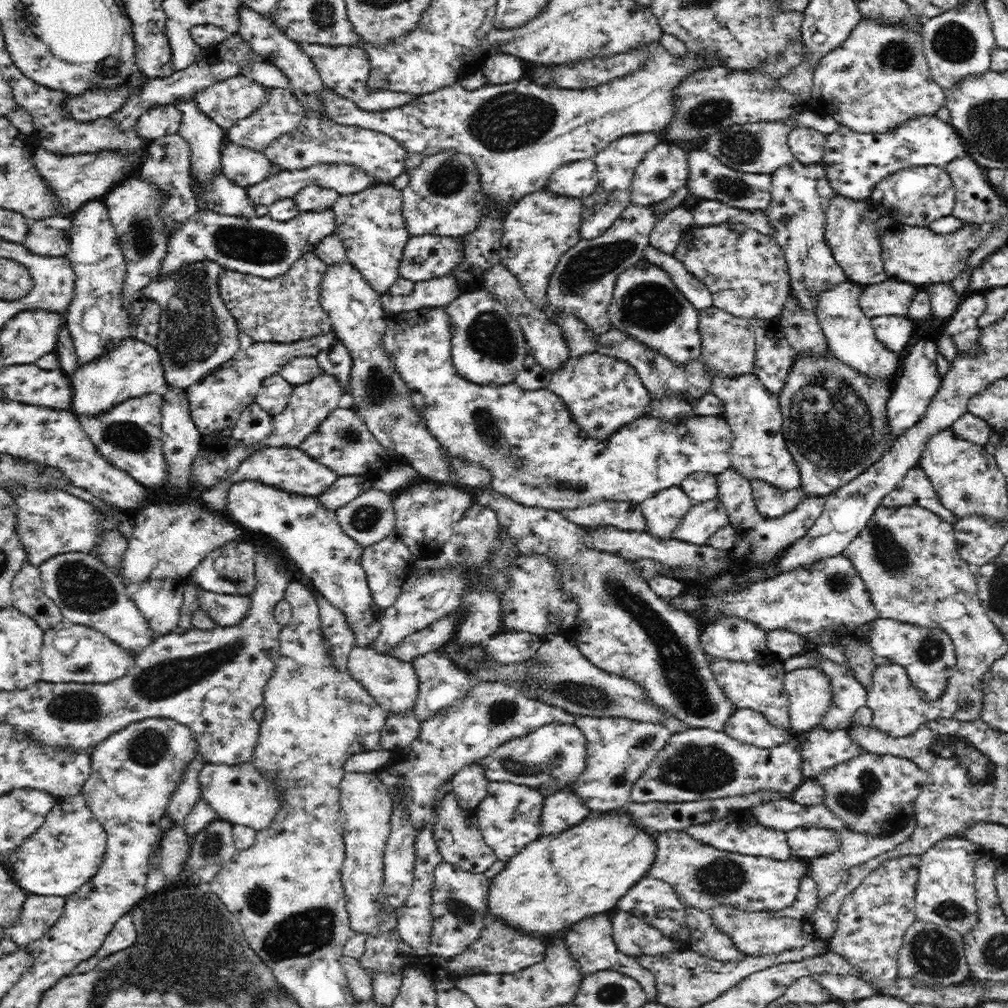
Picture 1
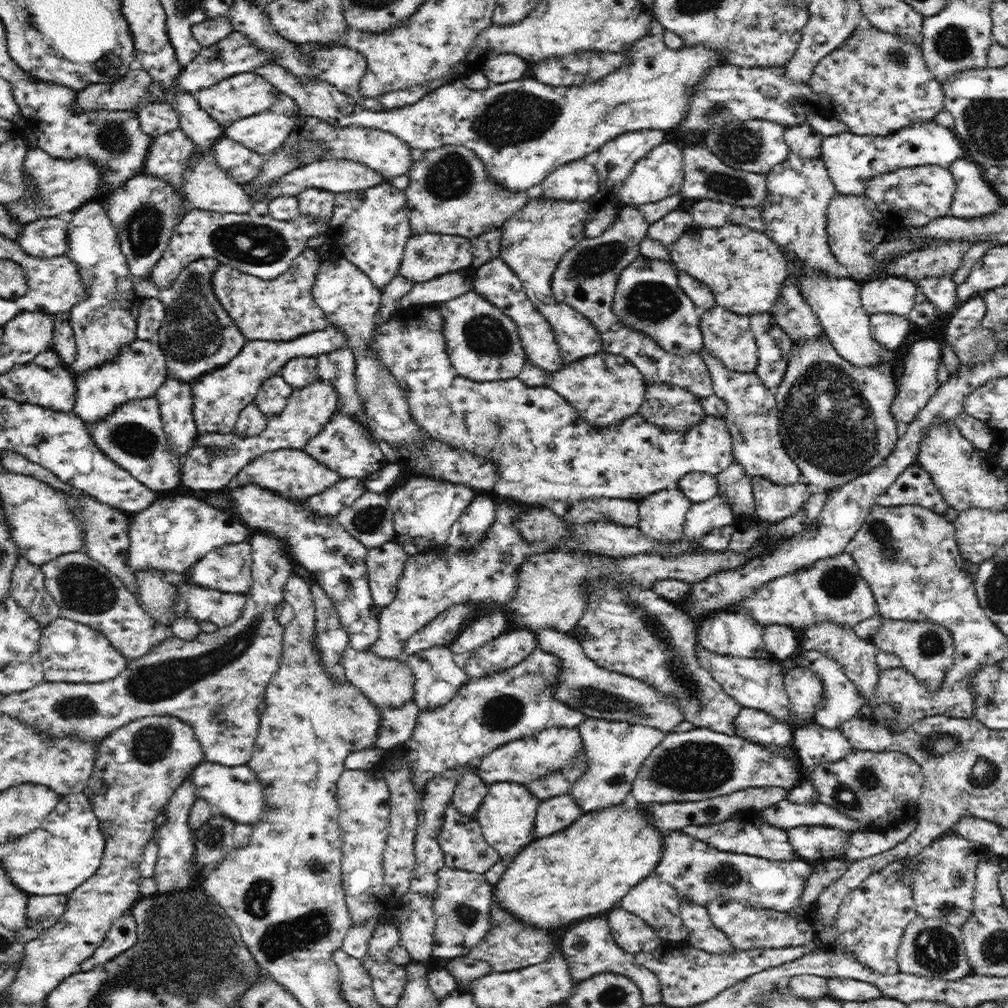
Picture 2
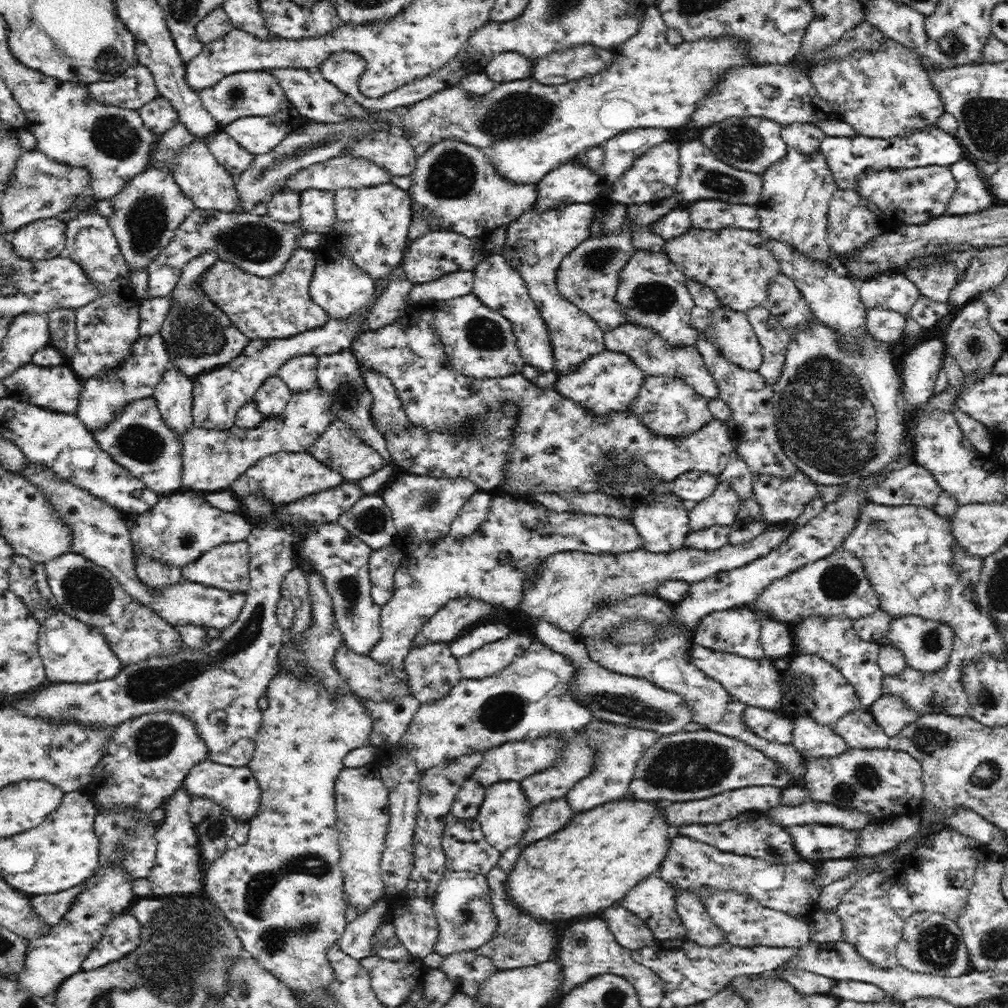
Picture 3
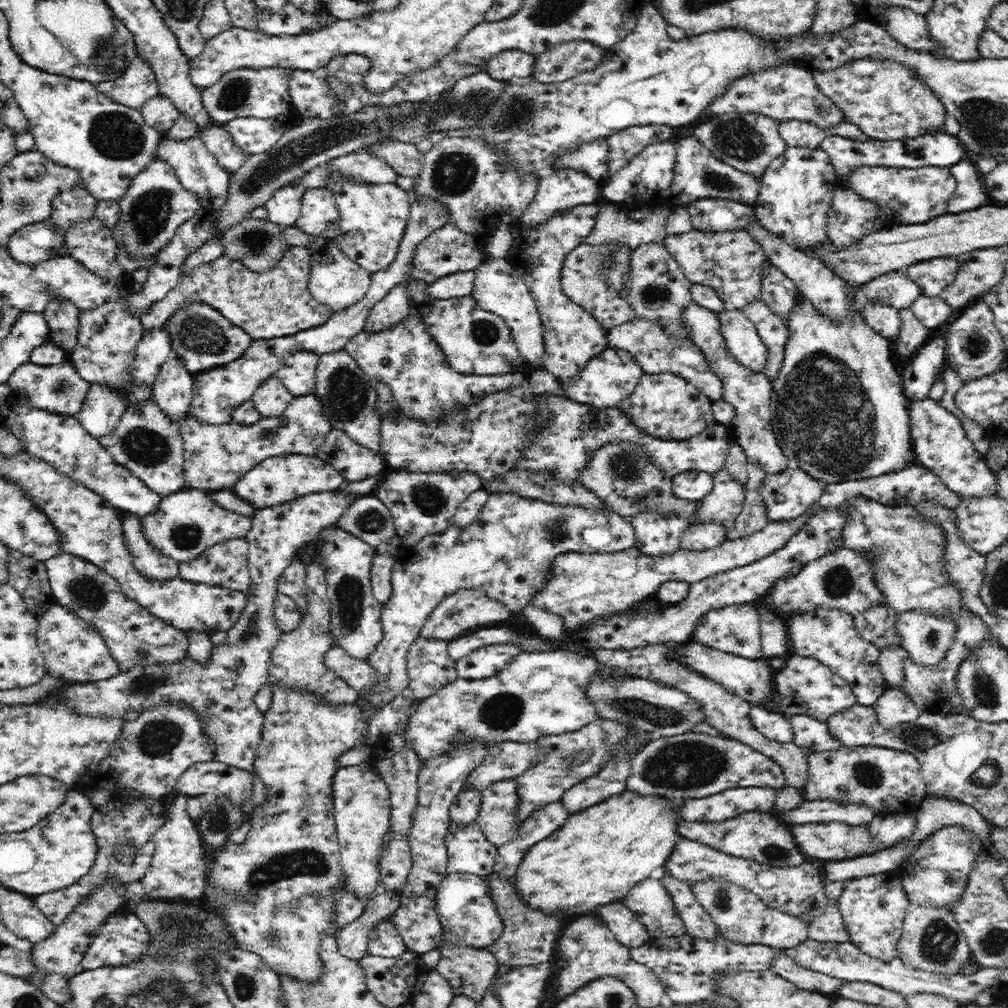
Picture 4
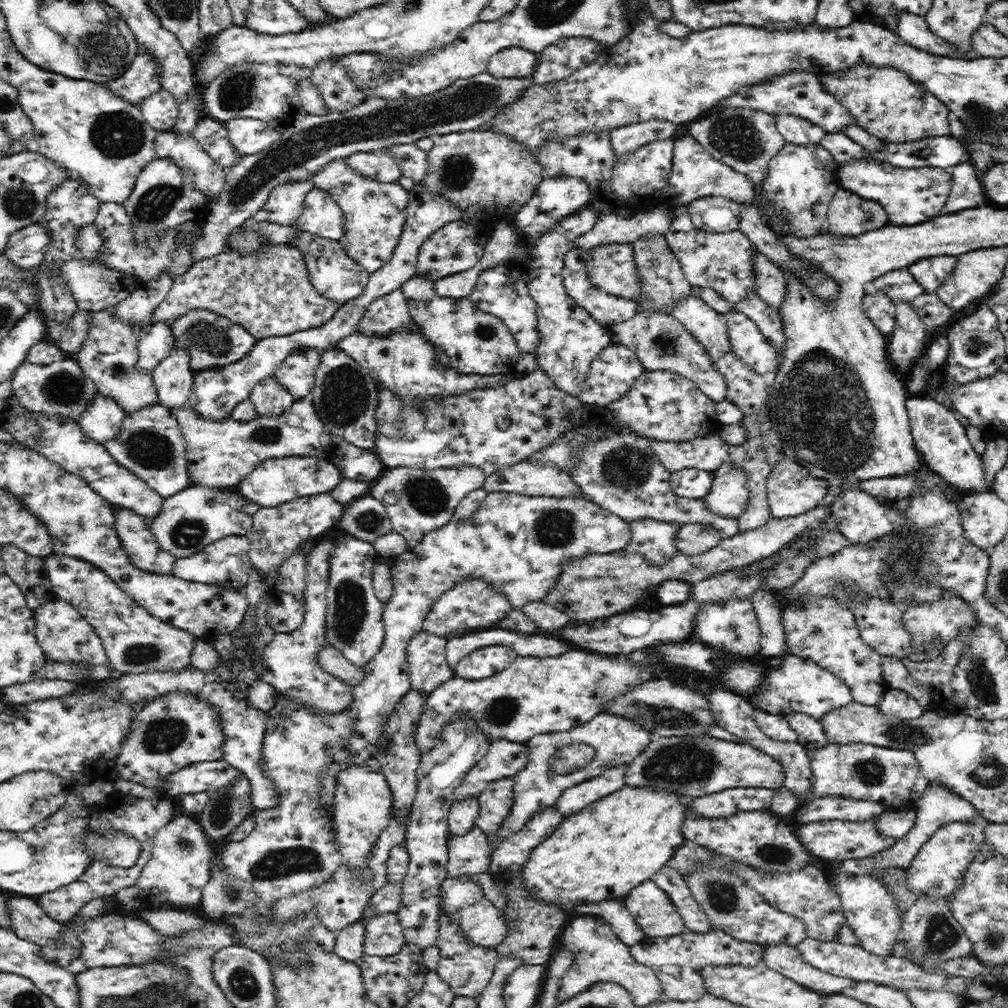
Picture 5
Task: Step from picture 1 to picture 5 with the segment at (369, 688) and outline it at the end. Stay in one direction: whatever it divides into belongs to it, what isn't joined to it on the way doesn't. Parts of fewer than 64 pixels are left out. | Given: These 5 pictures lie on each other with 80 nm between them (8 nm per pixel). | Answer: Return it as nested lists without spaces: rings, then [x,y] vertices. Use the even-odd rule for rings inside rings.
[[[326,644],[318,646],[315,657],[316,663],[322,667],[322,670],[332,674],[337,679],[342,679],[351,686],[358,684],[364,678],[364,672],[358,672],[358,669],[354,669],[333,646]]]

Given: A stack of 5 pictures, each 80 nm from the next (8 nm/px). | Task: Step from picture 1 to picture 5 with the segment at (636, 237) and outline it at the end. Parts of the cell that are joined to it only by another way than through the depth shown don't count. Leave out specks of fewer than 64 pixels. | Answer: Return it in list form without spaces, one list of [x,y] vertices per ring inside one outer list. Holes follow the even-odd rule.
[[[571,248],[564,256],[561,275],[566,292],[586,309],[598,324],[607,329],[632,318],[640,308],[634,301],[590,288],[586,273],[583,272],[579,250]]]

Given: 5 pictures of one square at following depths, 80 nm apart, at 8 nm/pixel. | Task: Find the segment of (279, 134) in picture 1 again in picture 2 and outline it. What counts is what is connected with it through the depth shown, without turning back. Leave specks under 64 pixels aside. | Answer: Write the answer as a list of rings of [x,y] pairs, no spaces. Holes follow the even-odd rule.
[[[281,92],[272,110],[235,120],[224,128],[224,134],[243,144],[251,152],[268,156],[286,143],[289,134],[302,121],[294,101]]]

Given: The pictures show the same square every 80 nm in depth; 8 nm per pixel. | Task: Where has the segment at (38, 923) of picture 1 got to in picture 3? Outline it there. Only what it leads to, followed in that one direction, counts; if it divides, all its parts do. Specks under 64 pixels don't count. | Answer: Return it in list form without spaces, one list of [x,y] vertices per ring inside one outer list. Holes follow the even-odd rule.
[[[89,879],[61,892],[34,895],[32,905],[45,922],[52,927],[56,926],[62,922],[66,913],[74,908],[74,902],[77,902],[80,894],[86,890],[88,881]]]

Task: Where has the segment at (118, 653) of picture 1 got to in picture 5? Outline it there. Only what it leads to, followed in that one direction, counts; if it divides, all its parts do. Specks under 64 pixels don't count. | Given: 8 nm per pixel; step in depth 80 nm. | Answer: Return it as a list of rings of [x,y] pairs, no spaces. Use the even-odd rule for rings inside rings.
[[[50,595],[38,608],[32,612],[35,624],[35,637],[45,656],[52,659],[73,659],[74,662],[80,662],[83,659],[89,659],[93,662],[93,677],[91,683],[101,683],[110,680],[112,668],[107,664],[106,655],[103,652],[100,637],[95,634],[91,624],[85,617],[82,617],[79,610],[63,598]]]

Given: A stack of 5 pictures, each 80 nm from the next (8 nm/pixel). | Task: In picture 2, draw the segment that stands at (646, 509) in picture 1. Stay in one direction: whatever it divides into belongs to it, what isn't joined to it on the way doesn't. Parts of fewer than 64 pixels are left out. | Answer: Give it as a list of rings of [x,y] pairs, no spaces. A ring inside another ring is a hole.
[[[677,488],[660,490],[639,502],[636,526],[642,536],[660,547],[676,545],[686,536],[686,513],[690,507],[690,500]]]

